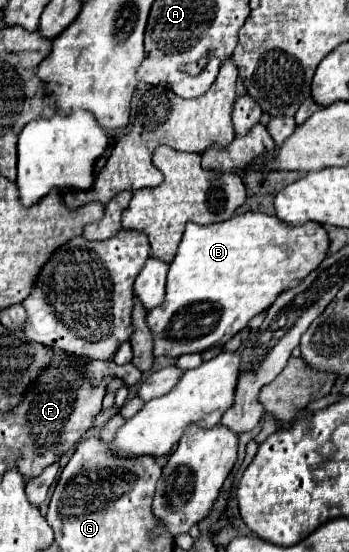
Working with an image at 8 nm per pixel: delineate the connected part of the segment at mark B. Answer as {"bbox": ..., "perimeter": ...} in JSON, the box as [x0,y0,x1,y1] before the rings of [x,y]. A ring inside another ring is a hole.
{"bbox":[146,211,328,359],"perimeter":[[[250,211],[206,227],[188,223],[178,253],[170,263],[164,303],[146,313],[146,323],[154,335],[154,357],[166,355],[176,359],[184,353],[202,353],[216,345],[222,347],[240,329],[244,329],[254,315],[268,309],[284,289],[296,285],[316,269],[326,257],[326,249],[328,235],[324,227],[310,221],[300,227],[290,227],[274,215]]]}

